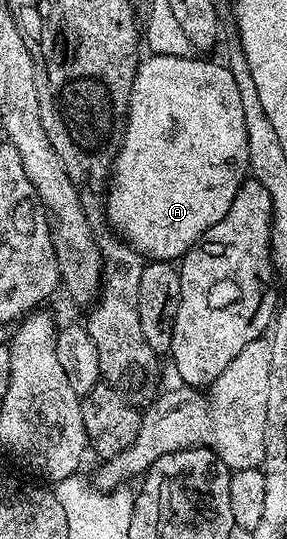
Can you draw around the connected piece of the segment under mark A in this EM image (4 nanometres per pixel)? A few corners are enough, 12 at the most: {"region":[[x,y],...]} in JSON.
{"region":[[139,64],[106,220],[177,262],[250,160],[229,64]]}

